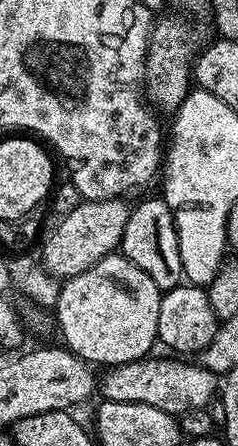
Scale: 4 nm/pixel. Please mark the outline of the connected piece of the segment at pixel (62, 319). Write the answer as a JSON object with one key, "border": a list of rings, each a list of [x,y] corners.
{"border":[[[112,255],[103,257],[90,265],[85,271],[68,276],[68,281],[58,286],[53,302],[53,317],[57,322],[58,332],[63,332],[62,344],[70,349],[84,363],[92,361],[95,365],[110,367],[124,365],[130,361],[142,361],[157,345],[157,315],[161,291],[141,267],[134,265],[128,257]]]}

